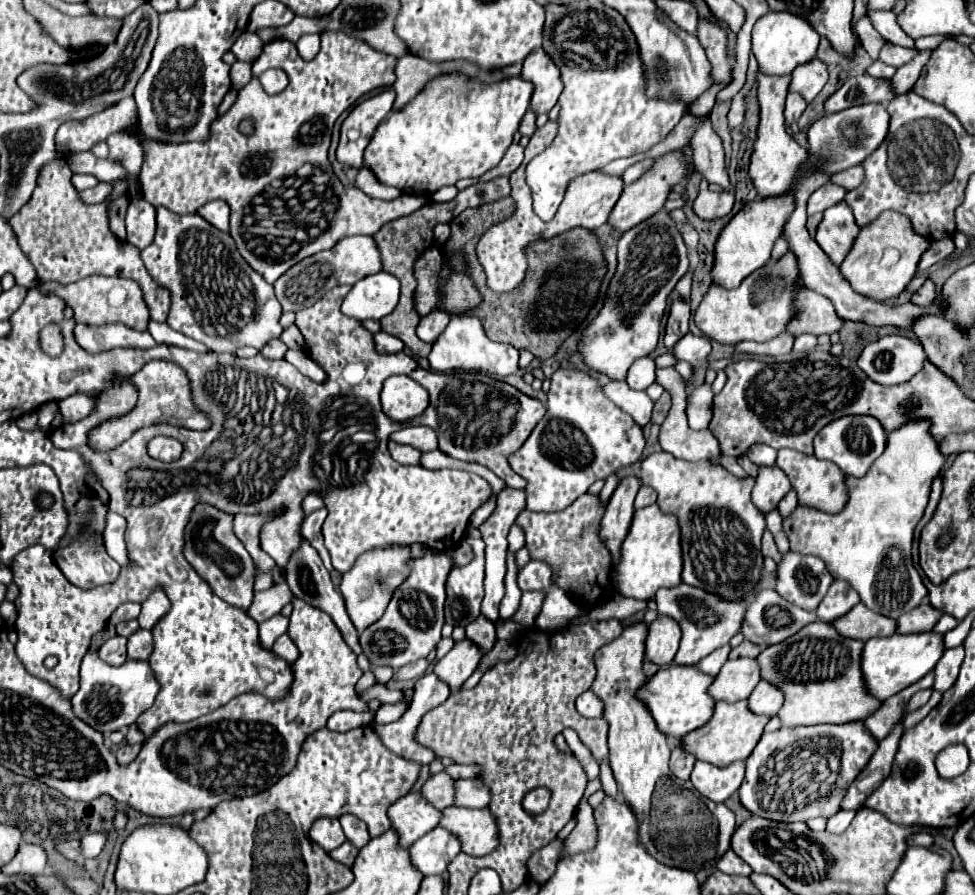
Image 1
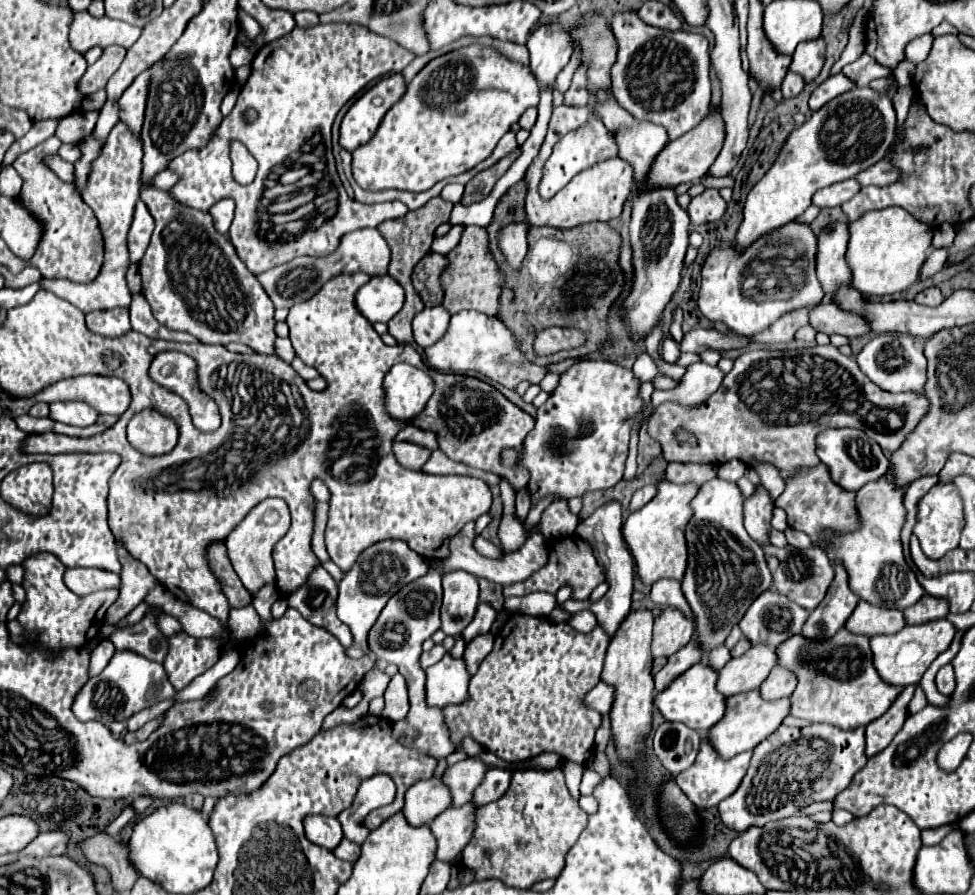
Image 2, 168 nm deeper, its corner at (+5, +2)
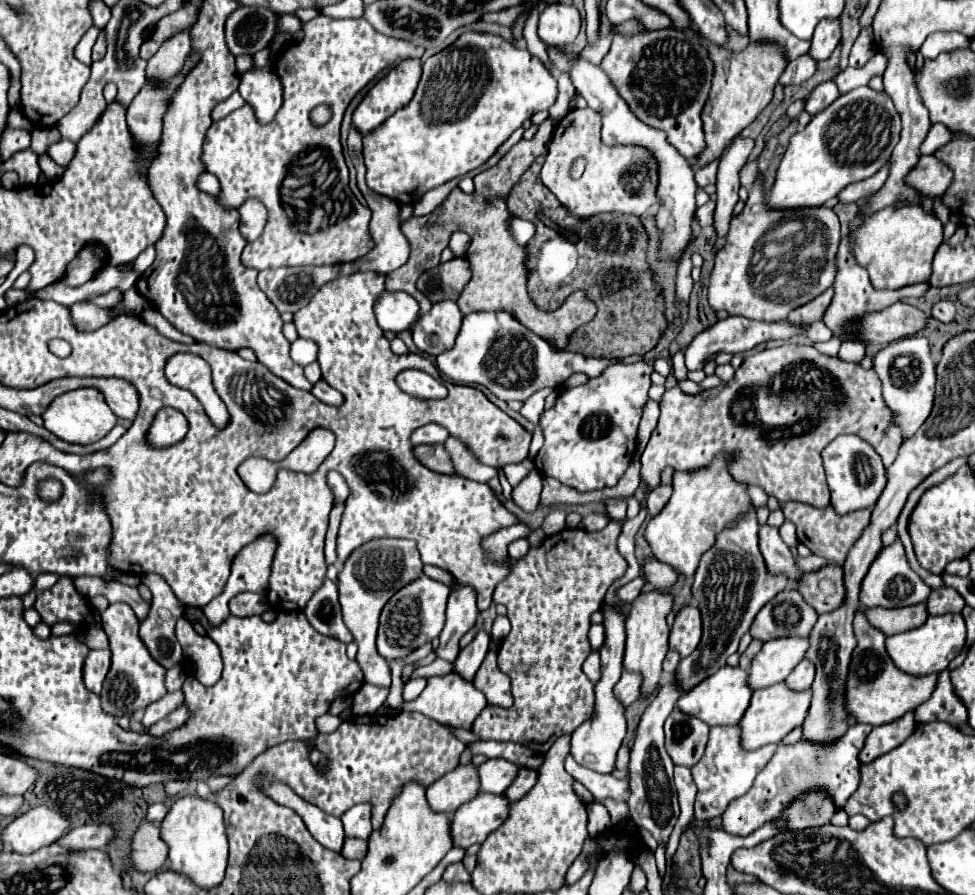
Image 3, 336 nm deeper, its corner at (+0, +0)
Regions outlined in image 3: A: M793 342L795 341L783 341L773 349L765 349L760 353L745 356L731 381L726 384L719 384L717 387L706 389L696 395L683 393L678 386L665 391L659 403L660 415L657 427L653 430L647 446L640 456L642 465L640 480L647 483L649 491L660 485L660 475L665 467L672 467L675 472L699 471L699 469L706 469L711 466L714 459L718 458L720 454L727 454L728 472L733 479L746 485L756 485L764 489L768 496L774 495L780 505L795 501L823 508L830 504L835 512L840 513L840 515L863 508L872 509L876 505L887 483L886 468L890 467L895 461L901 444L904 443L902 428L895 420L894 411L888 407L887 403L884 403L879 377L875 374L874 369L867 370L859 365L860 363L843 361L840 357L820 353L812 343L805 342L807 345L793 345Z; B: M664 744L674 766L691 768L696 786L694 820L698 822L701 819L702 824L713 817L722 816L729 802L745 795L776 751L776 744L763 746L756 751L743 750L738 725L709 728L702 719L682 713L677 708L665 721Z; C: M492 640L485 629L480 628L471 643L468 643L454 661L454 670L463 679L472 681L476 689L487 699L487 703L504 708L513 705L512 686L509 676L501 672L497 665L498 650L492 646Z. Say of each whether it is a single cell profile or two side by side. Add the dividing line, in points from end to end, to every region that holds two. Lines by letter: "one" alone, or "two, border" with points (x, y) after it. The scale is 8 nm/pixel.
A: two, border (885, 468), (878, 454), (866, 440), (854, 433), (839, 434), (821, 452), (830, 503)
B: two, border (710, 728), (703, 754), (691, 768)
C: two, border (491, 645), (482, 658), (472, 680)

